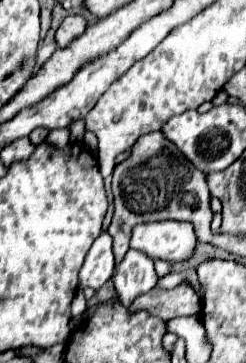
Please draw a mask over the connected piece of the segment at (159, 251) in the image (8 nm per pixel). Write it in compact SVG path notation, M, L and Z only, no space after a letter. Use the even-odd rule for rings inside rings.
M164 221L164 223L142 223L132 231L130 247L146 253L150 259L182 261L192 255L196 235L192 223Z

